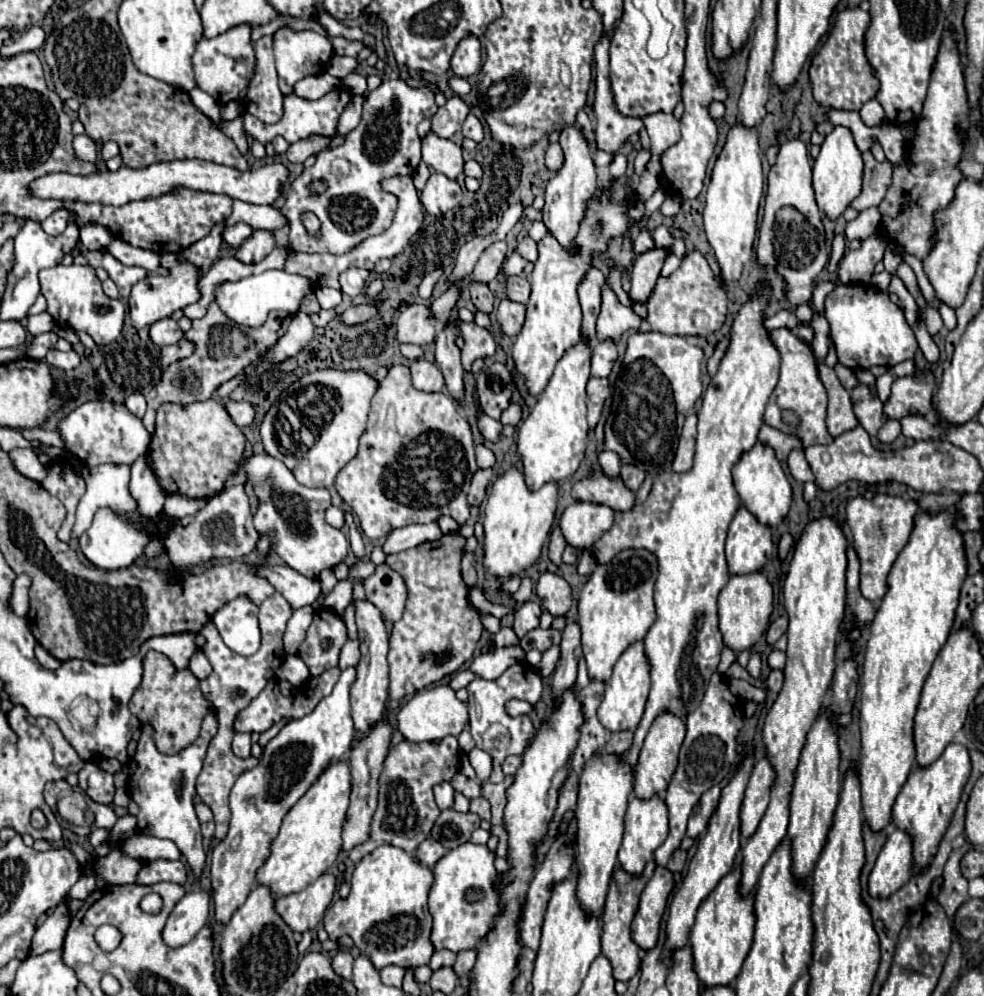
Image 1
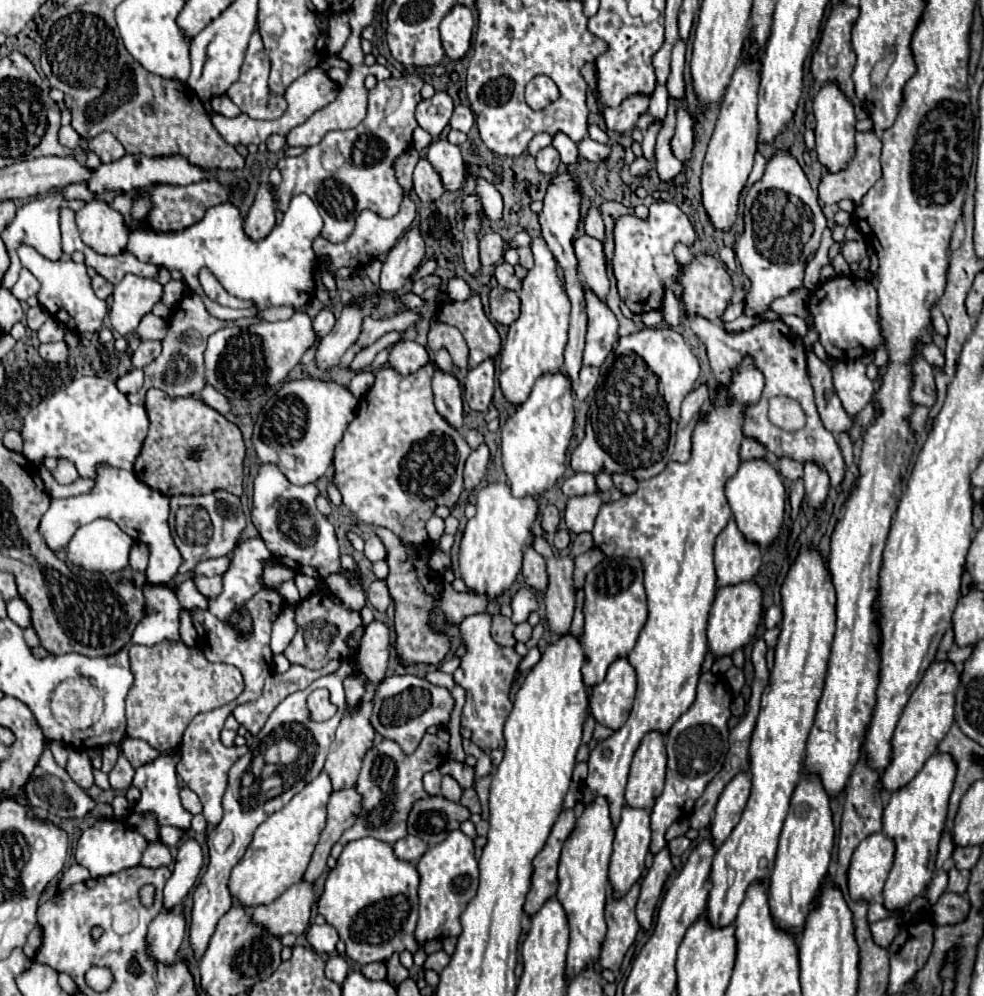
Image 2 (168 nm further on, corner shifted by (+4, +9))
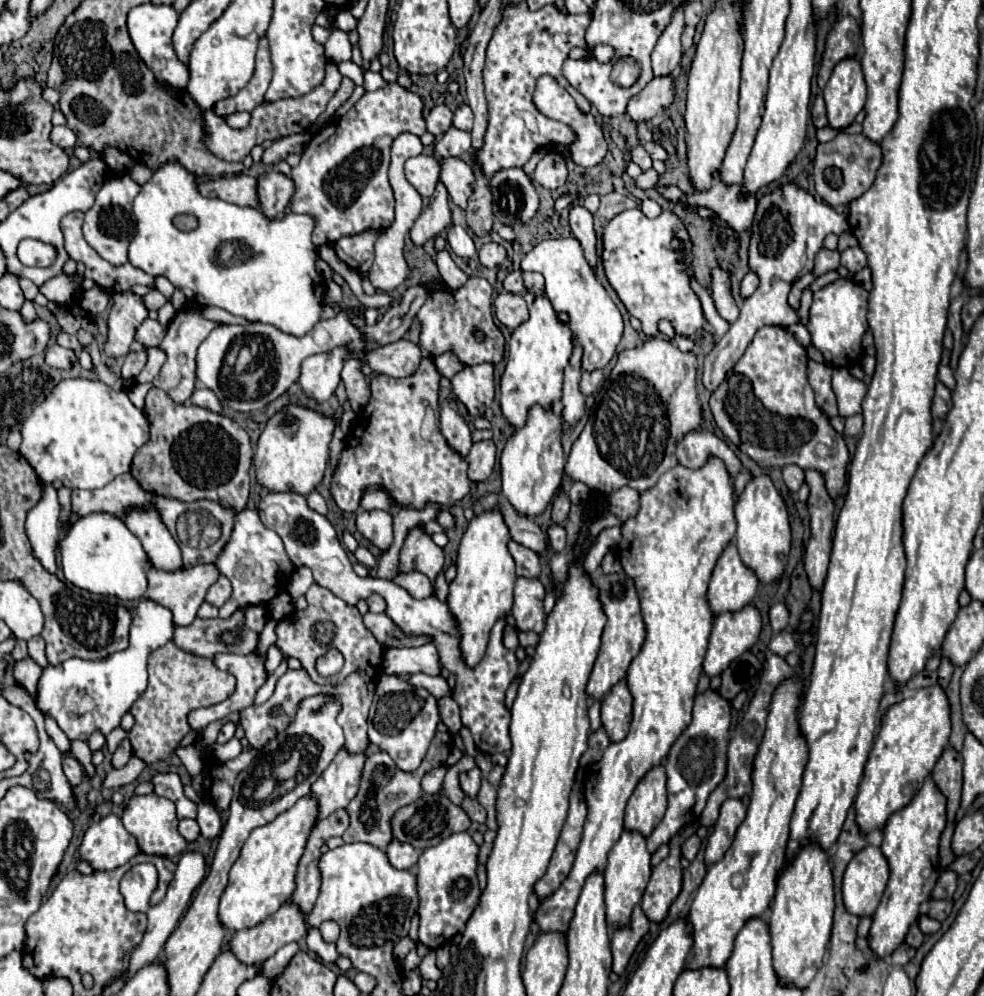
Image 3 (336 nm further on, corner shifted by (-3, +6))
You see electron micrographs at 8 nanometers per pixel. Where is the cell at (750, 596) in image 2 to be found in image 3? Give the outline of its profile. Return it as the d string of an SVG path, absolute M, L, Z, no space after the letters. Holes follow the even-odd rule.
M744 606L738 612L724 612L714 618L708 652L704 656L704 674L718 676L732 660L754 646L762 628L760 612L754 606Z

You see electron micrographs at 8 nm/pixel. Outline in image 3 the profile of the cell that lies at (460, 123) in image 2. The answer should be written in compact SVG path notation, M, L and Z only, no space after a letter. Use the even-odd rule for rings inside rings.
M460 104L454 112L454 118L452 118L452 124L464 132L470 132L472 130L472 122L474 122L474 116L472 116L472 110L468 104Z

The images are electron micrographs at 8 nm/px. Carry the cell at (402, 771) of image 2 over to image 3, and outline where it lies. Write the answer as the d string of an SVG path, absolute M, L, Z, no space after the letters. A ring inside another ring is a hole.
M436 732L434 740L432 740L432 744L428 748L426 758L422 760L420 768L416 768L414 772L400 770L386 752L370 754L366 758L366 762L364 762L364 770L362 770L362 778L360 778L360 790L354 796L354 800L346 806L346 812L350 816L350 826L342 834L344 842L346 844L348 842L366 842L366 844L372 844L372 846L384 850L392 840L392 828L390 828L392 814L398 808L416 802L424 794L422 786L420 786L422 776L428 770L442 766L446 762L446 758L448 758L450 750L452 750L452 736L448 732Z

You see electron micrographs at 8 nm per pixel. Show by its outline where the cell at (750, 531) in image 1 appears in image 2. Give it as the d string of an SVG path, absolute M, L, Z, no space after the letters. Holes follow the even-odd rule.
M731 519L715 541L715 569L719 587L751 581L759 565L761 565L759 545L749 541L737 529L737 523Z

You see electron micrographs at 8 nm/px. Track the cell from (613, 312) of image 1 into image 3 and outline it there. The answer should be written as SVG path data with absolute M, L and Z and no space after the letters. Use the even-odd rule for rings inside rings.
M574 204L570 208L568 222L570 222L572 234L578 238L578 242L584 248L588 264L594 268L596 266L596 234L594 234L594 228L592 228L592 214L584 206Z

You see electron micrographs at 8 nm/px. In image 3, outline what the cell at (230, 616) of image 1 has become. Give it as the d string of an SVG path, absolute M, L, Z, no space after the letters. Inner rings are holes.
M244 508L236 514L232 536L228 544L222 548L214 564L232 582L232 588L234 588L230 600L224 606L220 606L220 618L232 616L240 606L258 604L260 602L258 598L274 598L286 586L288 568L290 568L290 574L294 570L294 564L288 560L288 554L284 550L280 536L272 532L270 528L266 528L260 522L258 512L250 508Z

